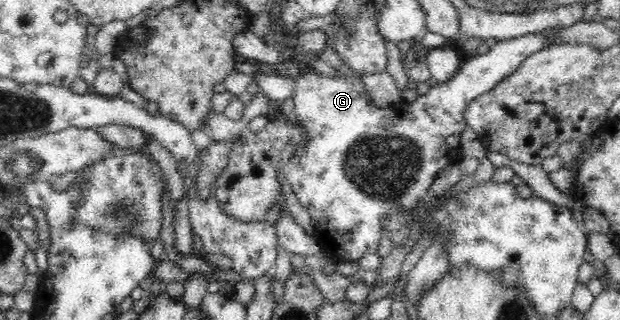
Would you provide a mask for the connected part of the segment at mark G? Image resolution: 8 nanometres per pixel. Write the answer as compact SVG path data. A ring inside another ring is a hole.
M555 27L541 33L525 33L515 39L497 41L487 53L465 58L450 81L431 87L428 93L418 95L412 102L402 99L386 108L375 105L359 75L325 77L309 68L295 79L261 73L253 76L260 92L265 92L272 100L293 99L297 124L308 137L308 142L280 169L301 205L311 214L313 224L315 222L313 236L322 251L335 261L359 261L361 257L377 252L384 218L397 211L417 207L435 183L437 175L459 160L463 146L461 133L467 126L463 113L469 101L495 89L505 77L519 69L526 57L553 44L562 29Z

